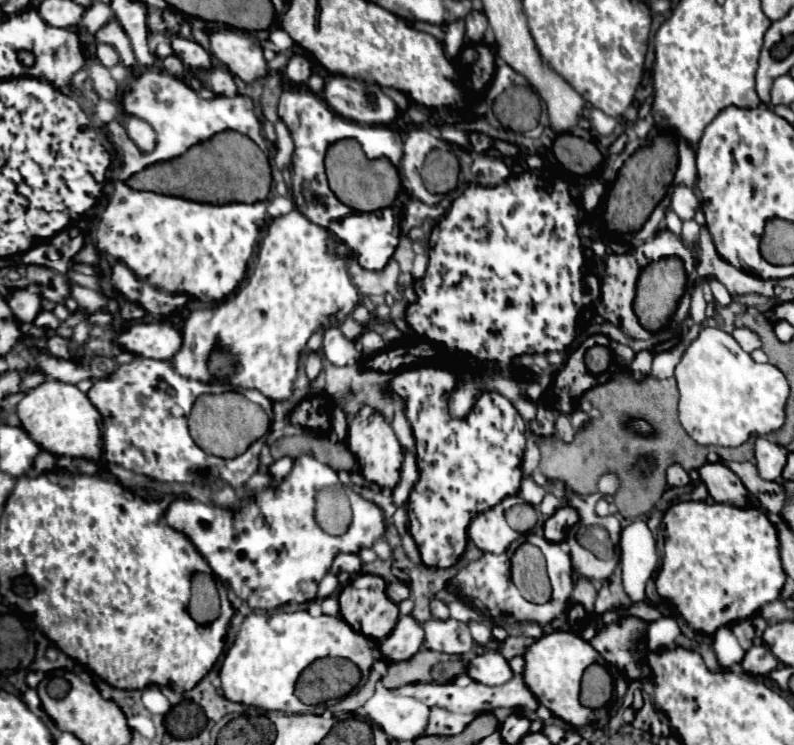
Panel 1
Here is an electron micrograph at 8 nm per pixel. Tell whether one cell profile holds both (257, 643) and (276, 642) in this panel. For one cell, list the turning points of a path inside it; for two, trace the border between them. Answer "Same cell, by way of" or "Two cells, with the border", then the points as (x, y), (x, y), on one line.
Same cell, by way of (266, 640)

